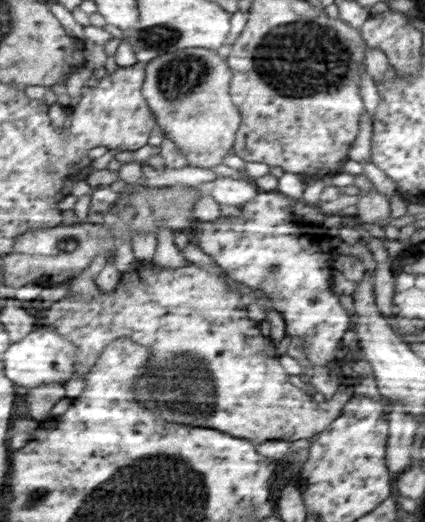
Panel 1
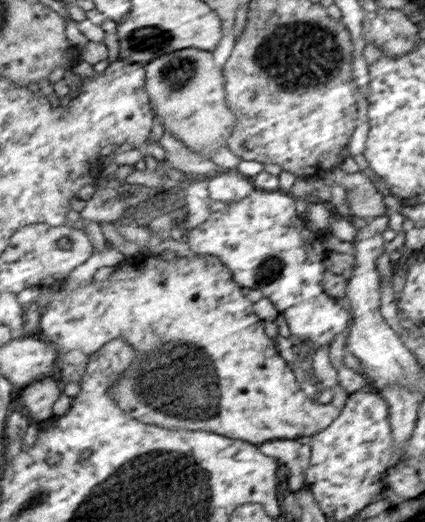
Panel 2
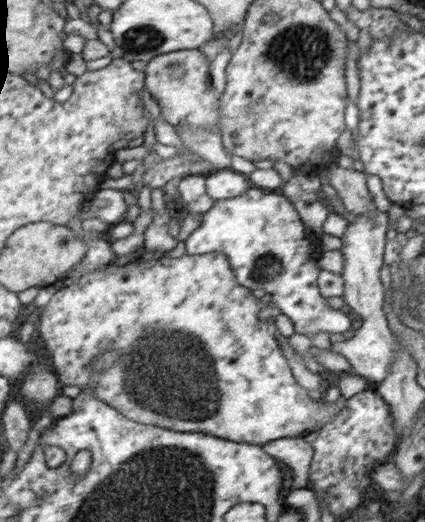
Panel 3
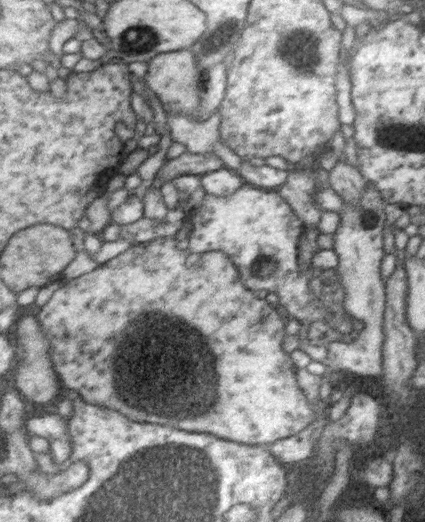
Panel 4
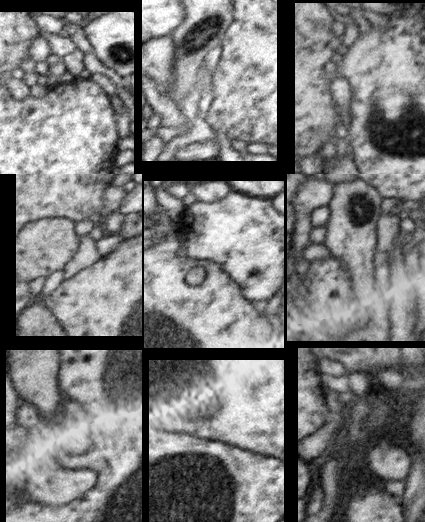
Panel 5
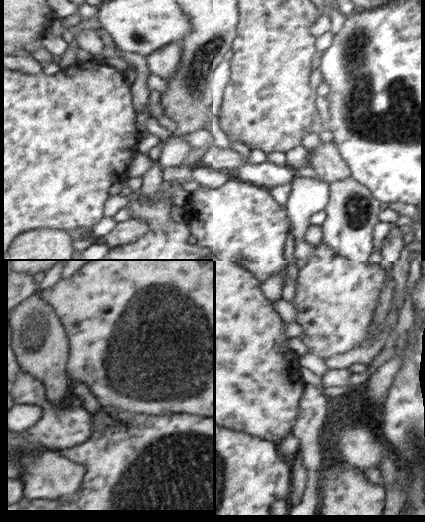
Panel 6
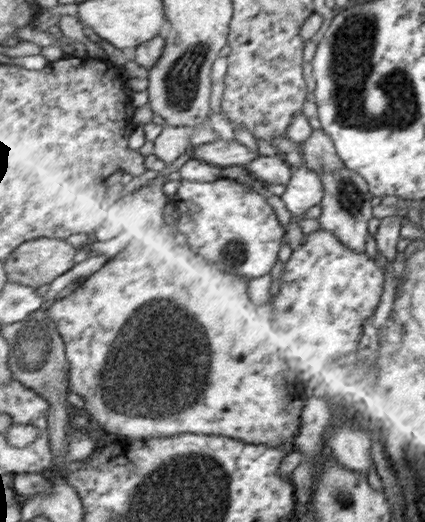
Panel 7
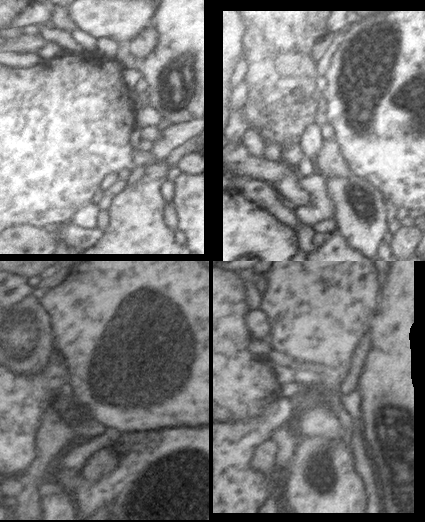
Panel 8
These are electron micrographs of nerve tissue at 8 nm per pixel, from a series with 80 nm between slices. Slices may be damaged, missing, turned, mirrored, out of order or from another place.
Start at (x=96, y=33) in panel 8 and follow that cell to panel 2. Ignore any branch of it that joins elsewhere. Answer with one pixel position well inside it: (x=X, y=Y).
(x=163, y=21)

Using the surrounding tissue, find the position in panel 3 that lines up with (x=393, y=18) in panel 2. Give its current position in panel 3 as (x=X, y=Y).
(x=393, y=18)

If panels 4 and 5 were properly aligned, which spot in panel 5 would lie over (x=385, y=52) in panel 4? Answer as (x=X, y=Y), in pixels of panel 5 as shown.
(x=390, y=57)

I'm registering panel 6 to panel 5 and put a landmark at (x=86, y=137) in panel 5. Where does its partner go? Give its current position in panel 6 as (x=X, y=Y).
(x=104, y=121)

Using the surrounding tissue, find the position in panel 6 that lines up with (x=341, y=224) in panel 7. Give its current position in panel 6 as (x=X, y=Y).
(x=343, y=229)

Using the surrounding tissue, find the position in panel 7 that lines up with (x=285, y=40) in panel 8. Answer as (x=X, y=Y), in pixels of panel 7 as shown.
(x=268, y=24)

